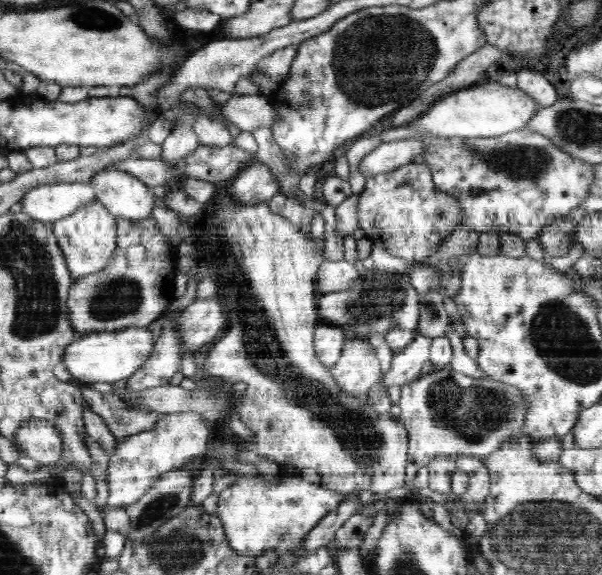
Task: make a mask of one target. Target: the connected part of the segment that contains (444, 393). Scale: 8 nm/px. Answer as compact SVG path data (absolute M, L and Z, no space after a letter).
M451 368L415 378L401 388L398 420L409 435L406 481L403 486L386 492L387 498L405 500L419 468L427 466L435 457L456 459L465 455L486 457L499 450L507 438L523 433L527 416L527 399L515 386L494 379L474 380Z

